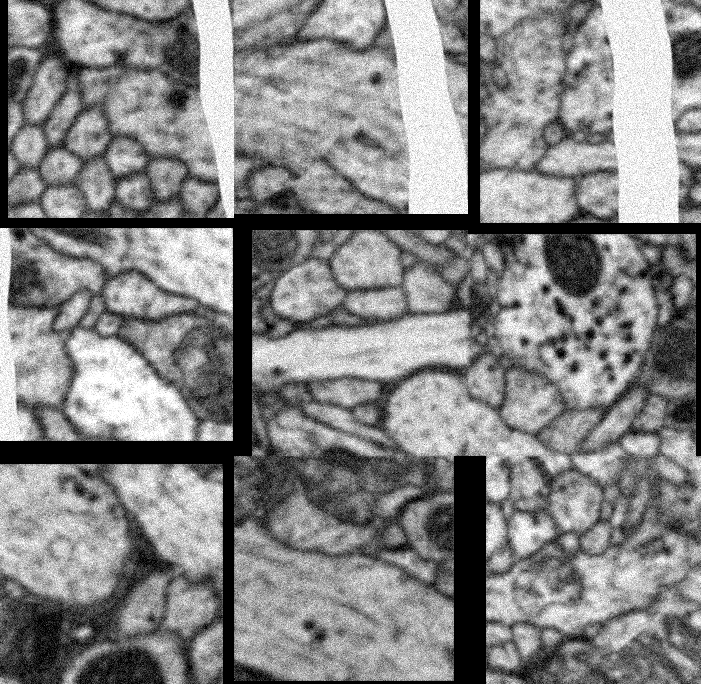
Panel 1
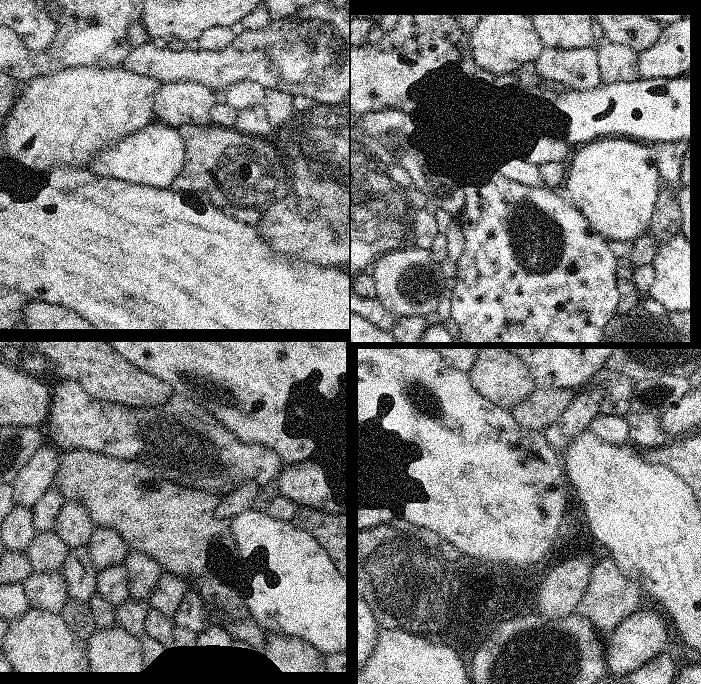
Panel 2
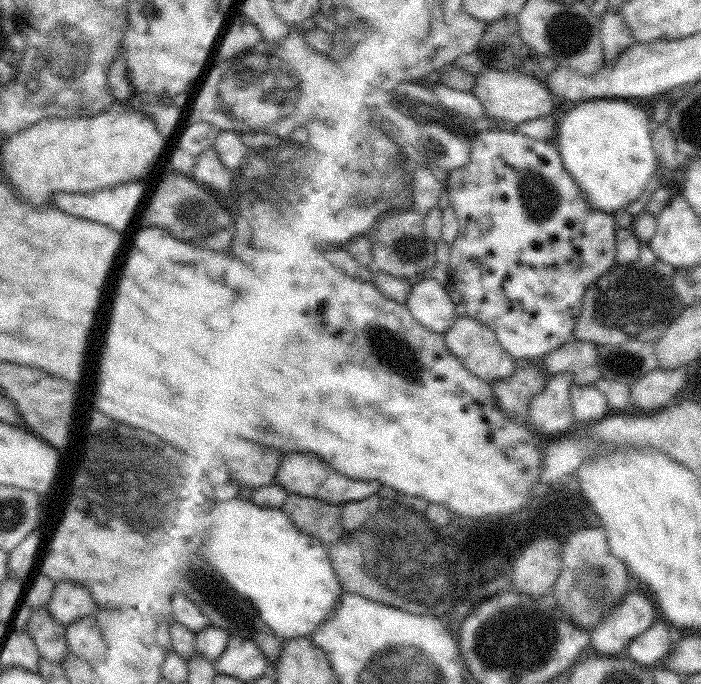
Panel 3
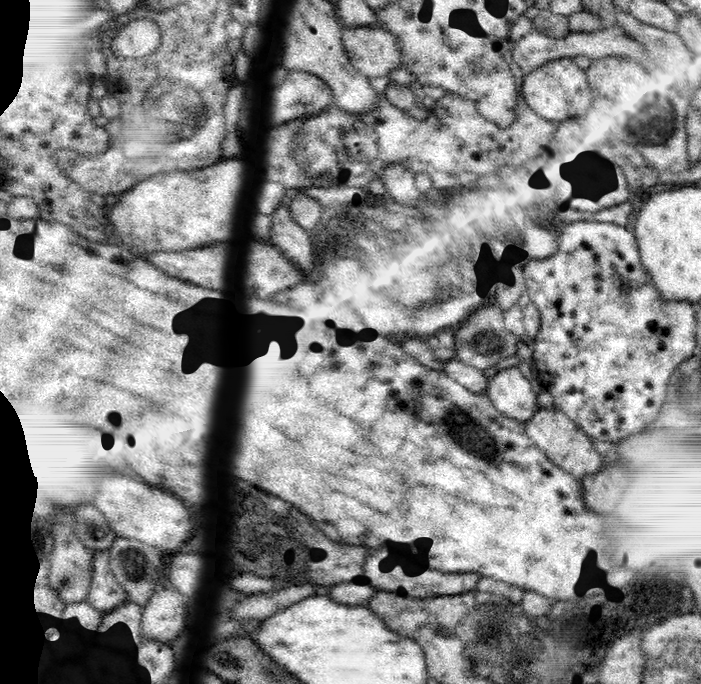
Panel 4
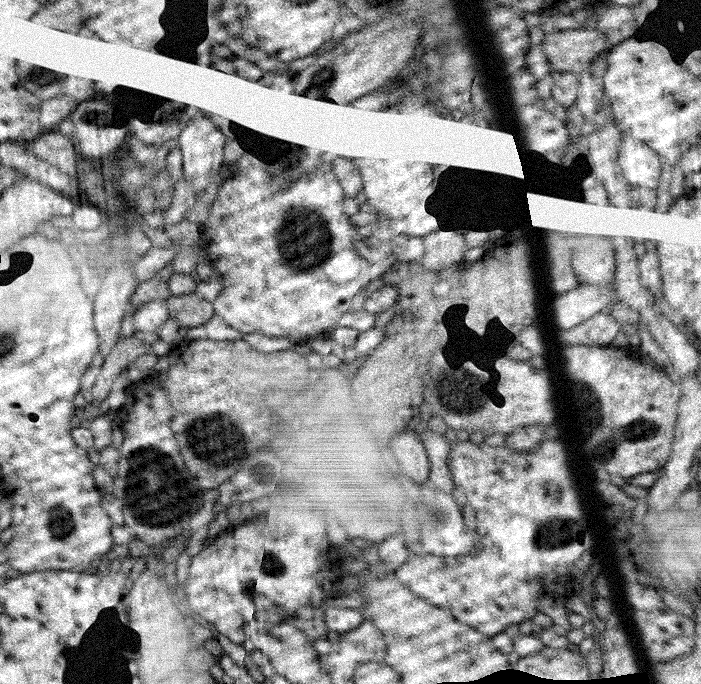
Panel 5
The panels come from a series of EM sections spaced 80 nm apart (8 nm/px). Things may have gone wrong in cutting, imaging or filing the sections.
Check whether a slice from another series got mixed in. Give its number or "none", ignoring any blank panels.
5

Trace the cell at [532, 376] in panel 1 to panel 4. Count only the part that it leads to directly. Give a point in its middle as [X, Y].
[565, 445]

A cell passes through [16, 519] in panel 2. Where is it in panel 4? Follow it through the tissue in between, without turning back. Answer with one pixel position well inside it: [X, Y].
[155, 657]

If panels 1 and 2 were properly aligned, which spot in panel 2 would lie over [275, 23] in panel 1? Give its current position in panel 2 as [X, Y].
[71, 160]

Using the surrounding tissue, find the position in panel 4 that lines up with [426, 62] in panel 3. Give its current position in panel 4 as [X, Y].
[492, 168]

